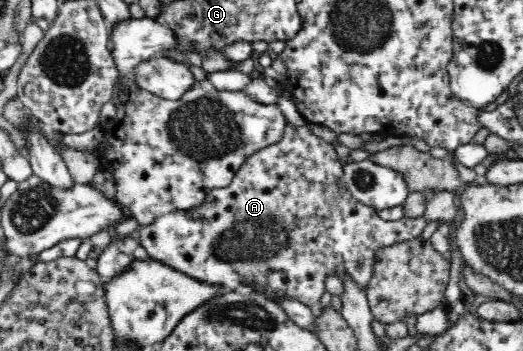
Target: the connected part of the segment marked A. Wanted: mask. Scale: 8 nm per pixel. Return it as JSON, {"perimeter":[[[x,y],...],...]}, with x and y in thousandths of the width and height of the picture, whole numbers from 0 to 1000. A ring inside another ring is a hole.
{"perimeter":[[[549,348],[537,393],[528,407],[493,427],[484,444],[472,450],[438,530],[407,541],[382,587],[373,587],[359,598],[335,595],[321,610],[306,613],[291,638],[268,644],[258,675],[266,698],[281,715],[281,724],[291,738],[312,746],[315,755],[327,758],[333,769],[375,795],[379,803],[388,803],[403,818],[421,815],[421,821],[438,823],[457,821],[457,815],[461,821],[472,821],[472,815],[501,821],[505,838],[516,843],[522,855],[568,855],[568,860],[576,860],[576,866],[583,866],[595,880],[604,866],[610,866],[614,849],[625,838],[621,798],[629,786],[671,795],[671,803],[679,806],[683,818],[700,835],[715,786],[725,718],[742,704],[790,687],[793,678],[803,675],[809,650],[816,638],[807,618],[772,618],[759,630],[730,627],[717,593],[702,587],[675,561],[671,544],[663,538],[663,521],[658,513],[656,464],[652,464],[652,453],[641,433],[637,405],[629,407],[618,393],[602,387],[591,370],[589,350],[568,356],[568,350]]]}

